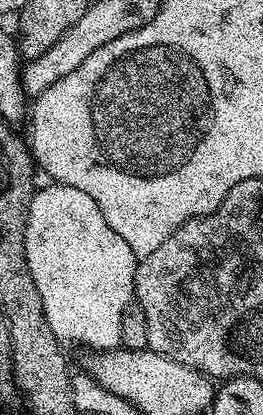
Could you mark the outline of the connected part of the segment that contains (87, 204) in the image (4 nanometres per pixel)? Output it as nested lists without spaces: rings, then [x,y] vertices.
[[[59,182],[46,185],[50,186],[43,190],[42,187],[35,189],[34,199],[30,201],[24,252],[28,260],[28,272],[32,272],[36,292],[40,294],[48,328],[62,344],[79,342],[82,346],[91,346],[94,352],[119,349],[122,344],[120,319],[134,298],[136,259],[132,248],[128,248],[124,236],[116,236],[116,232],[112,232],[92,196],[80,192],[80,188]]]

